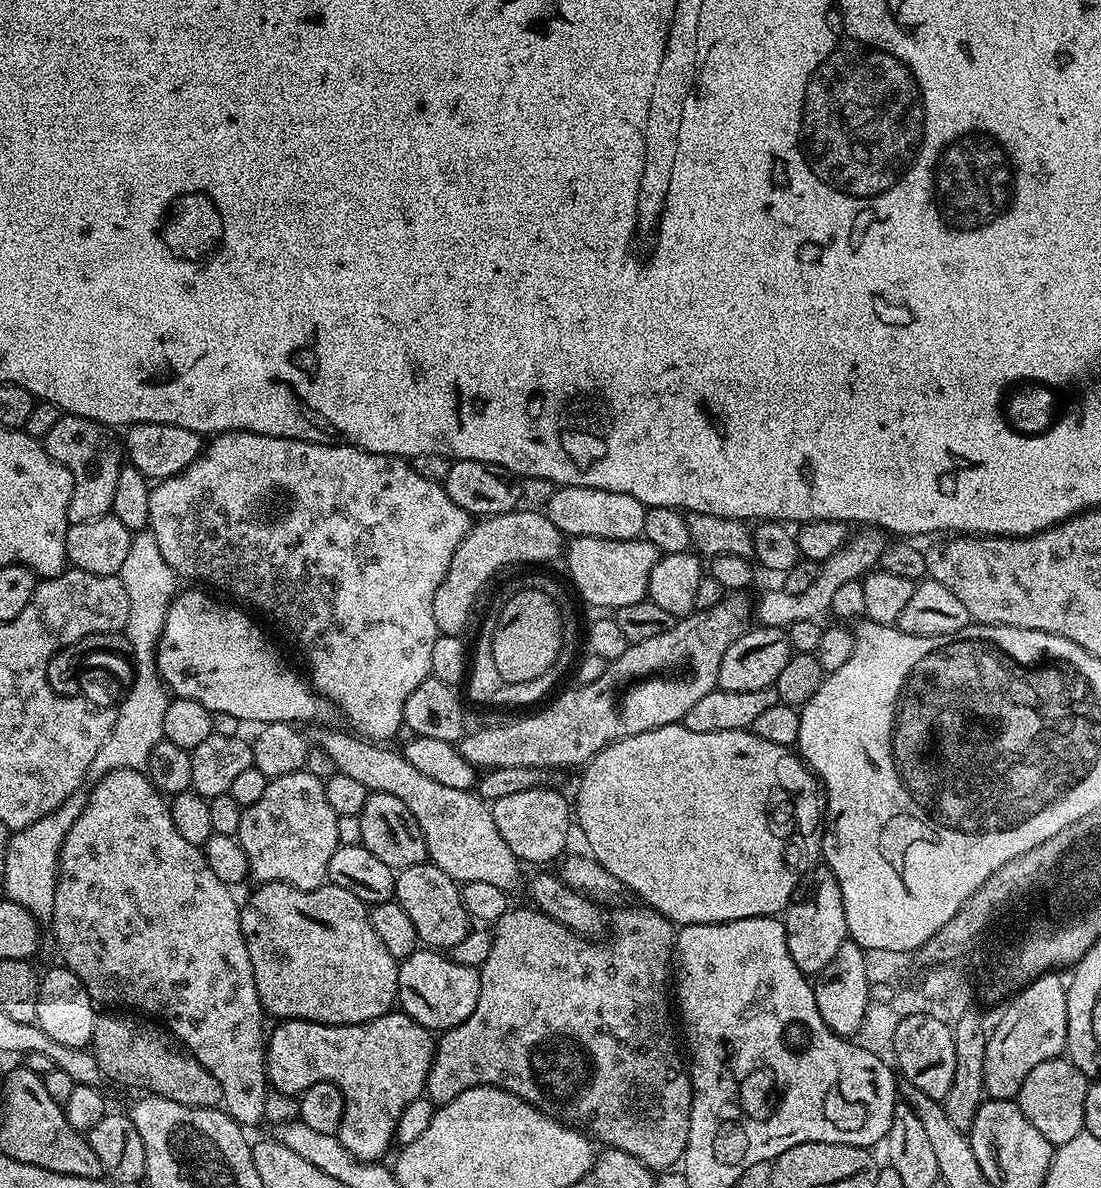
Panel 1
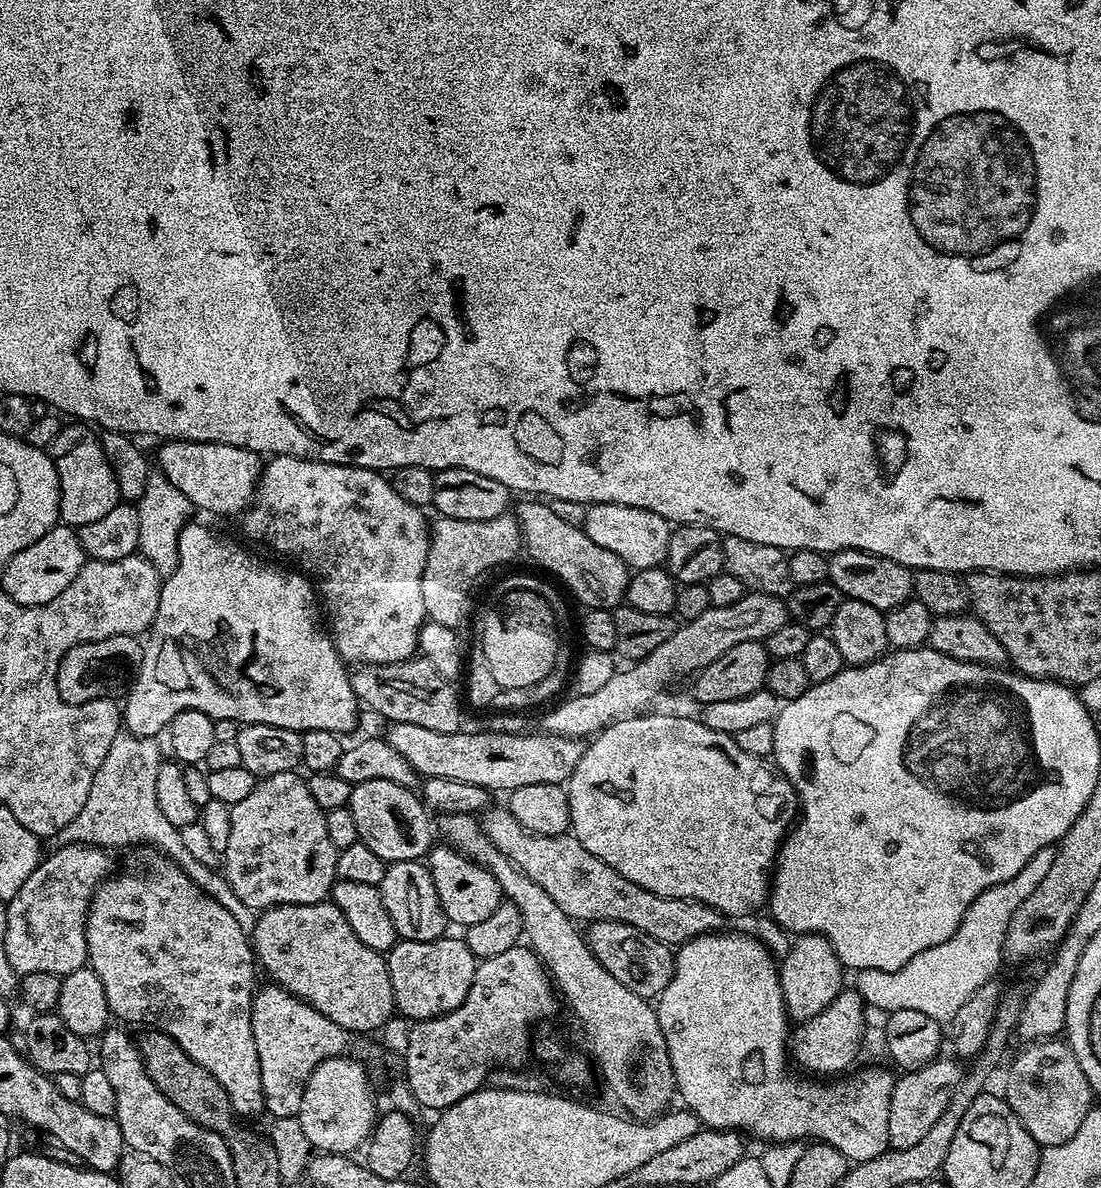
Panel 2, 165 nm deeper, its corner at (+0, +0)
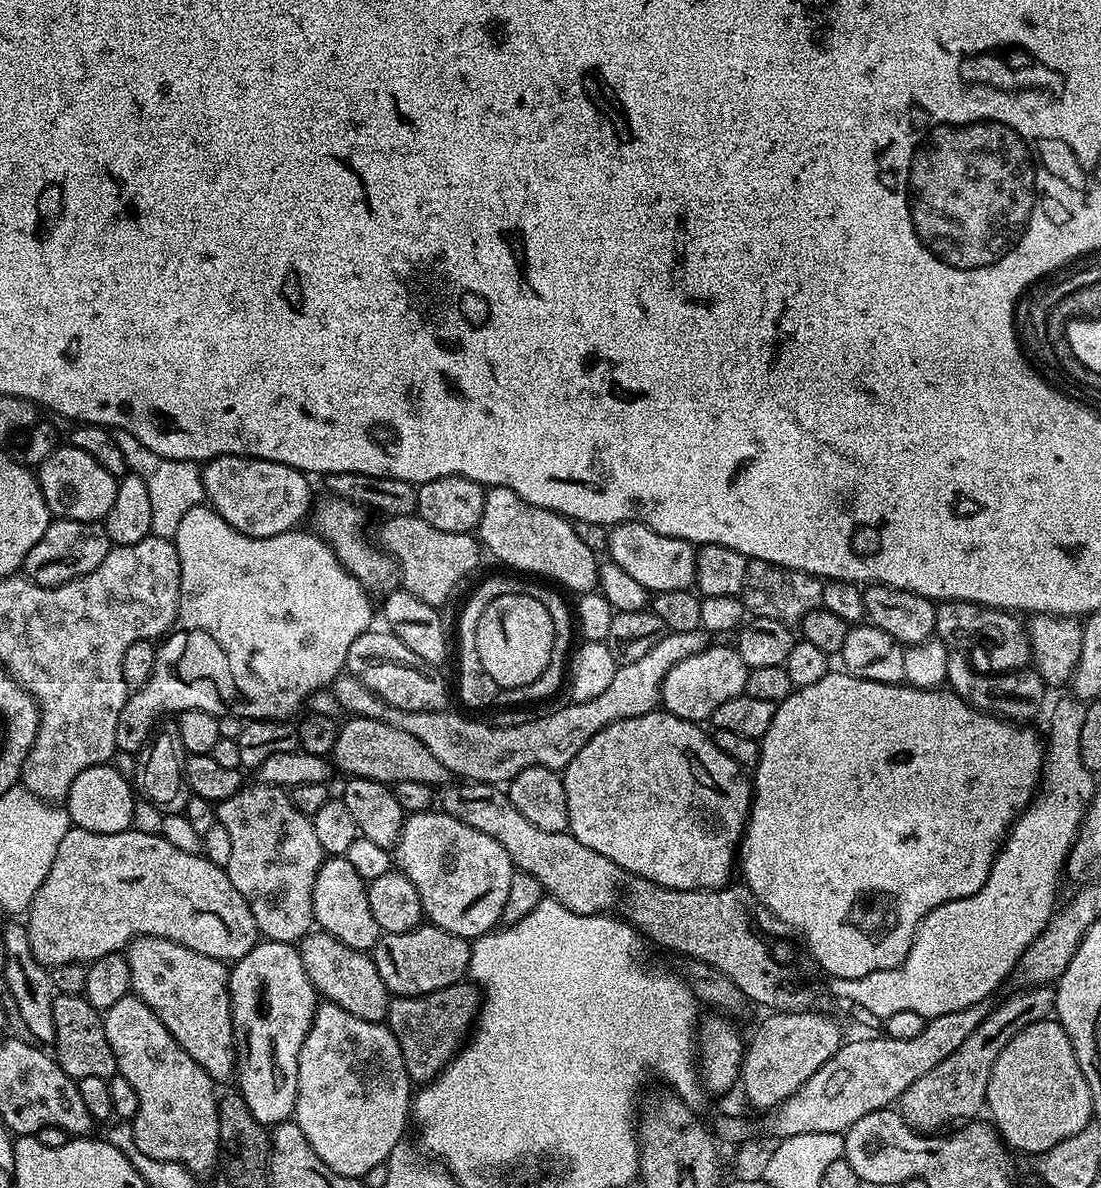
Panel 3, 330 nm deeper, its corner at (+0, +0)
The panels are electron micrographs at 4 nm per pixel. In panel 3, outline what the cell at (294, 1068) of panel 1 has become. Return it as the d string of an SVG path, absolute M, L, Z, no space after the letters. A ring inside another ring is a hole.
M261 939L254 947L231 965L228 974L228 993L232 1003L232 1043L236 1046L234 1080L240 1083L238 1095L250 1106L250 1114L259 1124L283 1124L296 1111L298 1054L312 1025L318 1007L318 993L302 966L296 944Z

